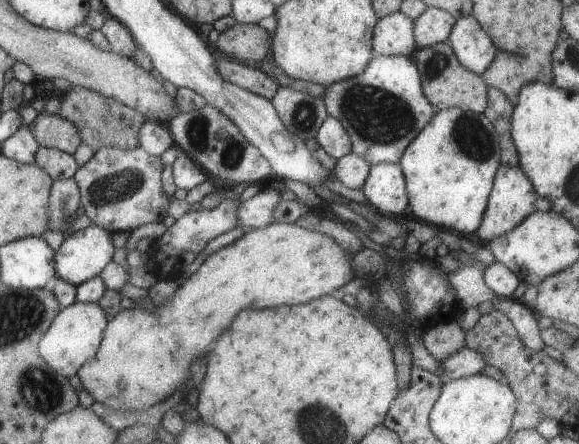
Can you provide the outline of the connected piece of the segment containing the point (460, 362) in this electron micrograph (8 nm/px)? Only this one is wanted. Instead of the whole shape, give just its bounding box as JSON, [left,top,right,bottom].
[438,346,488,381]

